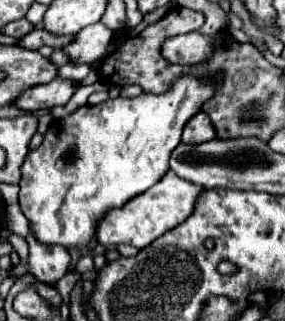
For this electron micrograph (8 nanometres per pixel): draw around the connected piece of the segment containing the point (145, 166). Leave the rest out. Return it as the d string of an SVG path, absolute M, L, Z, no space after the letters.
M182 76L166 94L142 94L138 98L110 98L96 106L82 106L62 120L54 120L44 136L44 142L26 154L22 164L18 204L28 218L30 232L40 244L84 248L96 234L98 222L110 208L120 208L126 200L146 192L168 170L172 150L180 144L184 124L200 112L200 106L210 100L214 86L194 76Z

